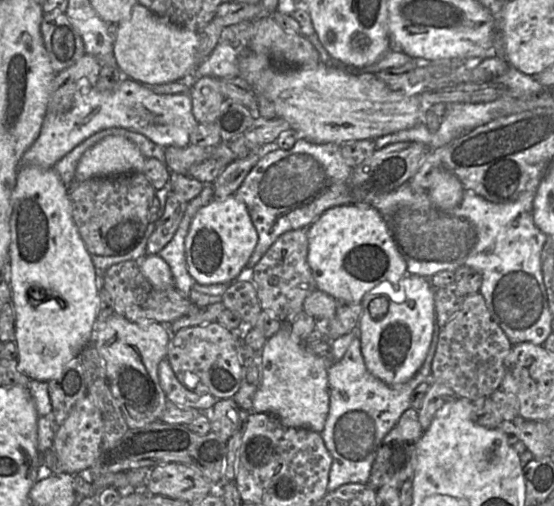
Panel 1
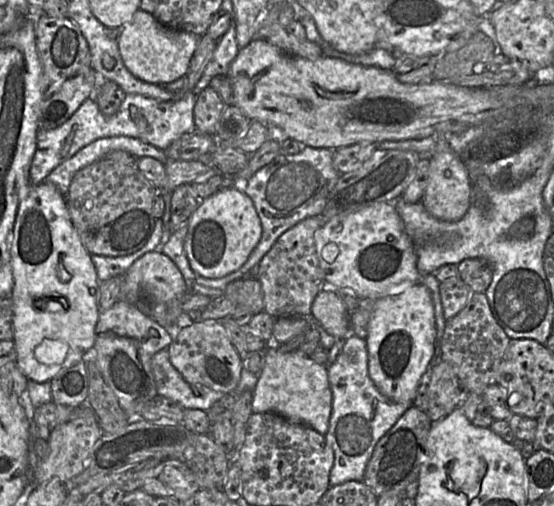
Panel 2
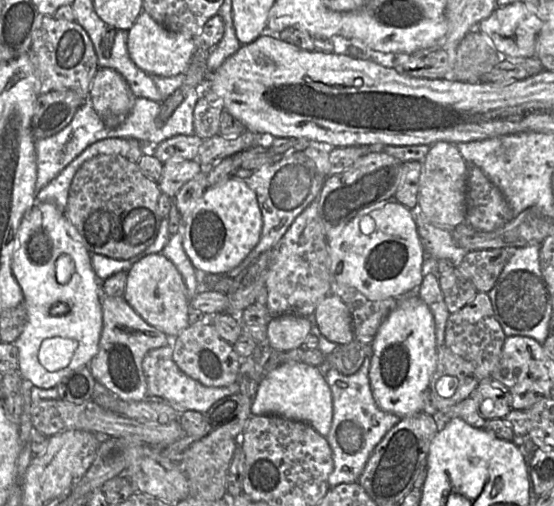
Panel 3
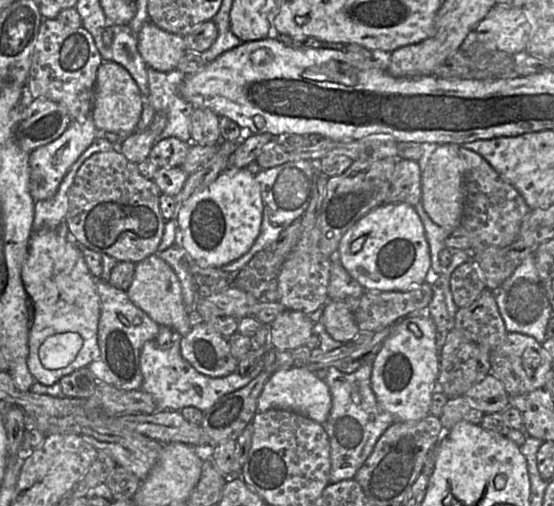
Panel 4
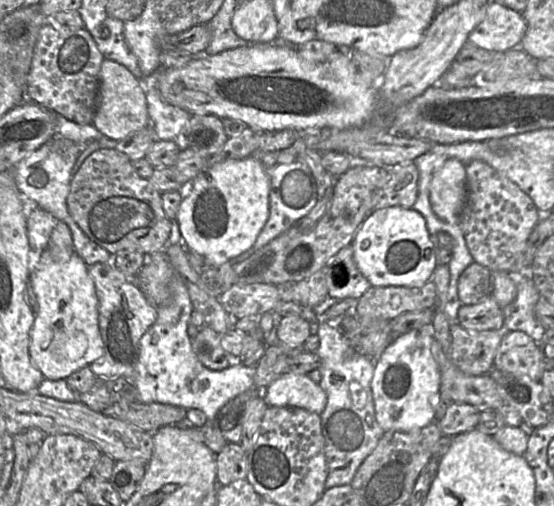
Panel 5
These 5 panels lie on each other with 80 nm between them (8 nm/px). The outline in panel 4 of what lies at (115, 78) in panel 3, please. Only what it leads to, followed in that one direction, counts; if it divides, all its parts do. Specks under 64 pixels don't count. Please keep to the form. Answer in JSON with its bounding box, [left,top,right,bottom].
[91,61,146,137]

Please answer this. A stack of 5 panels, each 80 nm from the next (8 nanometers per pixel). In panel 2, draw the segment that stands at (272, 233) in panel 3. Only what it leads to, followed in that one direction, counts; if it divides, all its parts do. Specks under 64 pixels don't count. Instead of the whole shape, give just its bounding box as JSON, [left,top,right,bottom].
[241,146,339,273]

